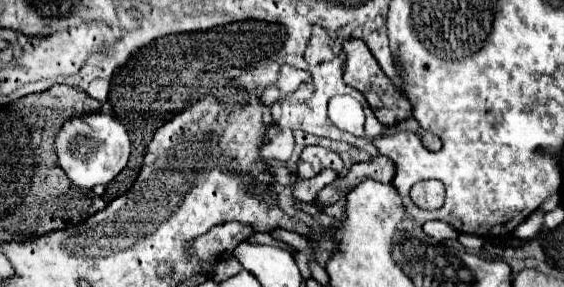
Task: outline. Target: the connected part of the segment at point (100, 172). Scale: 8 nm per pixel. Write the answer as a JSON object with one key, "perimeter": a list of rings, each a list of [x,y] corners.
{"perimeter":[[[93,112],[65,122],[55,138],[55,150],[57,164],[65,170],[67,178],[81,188],[93,188],[97,184],[109,184],[127,166],[131,140],[125,126],[119,124],[111,114]]]}

